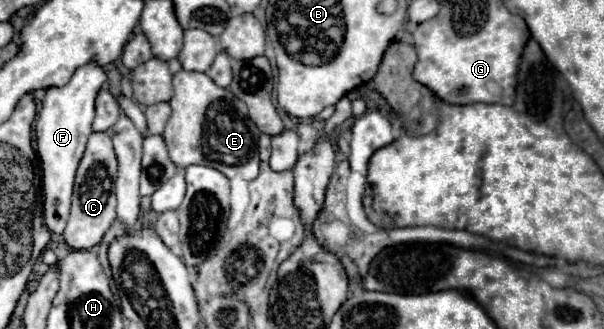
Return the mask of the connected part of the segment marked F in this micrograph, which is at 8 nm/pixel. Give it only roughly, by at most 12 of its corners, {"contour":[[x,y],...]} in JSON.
{"contour":[[96,63],[48,89],[36,121],[44,225],[66,227],[104,81]]}

